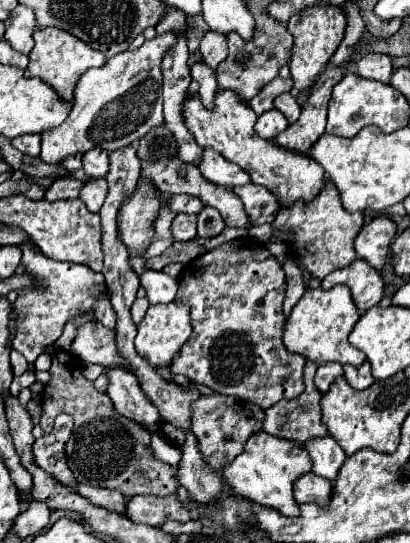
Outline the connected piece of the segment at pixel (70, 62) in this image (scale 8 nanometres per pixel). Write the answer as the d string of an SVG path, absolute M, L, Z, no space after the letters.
M40 28L34 32L34 48L28 54L30 64L24 70L26 76L34 76L40 78L42 82L46 82L48 86L54 88L54 92L60 96L62 102L70 102L72 100L72 90L76 86L76 82L80 80L80 76L94 66L102 66L106 62L104 54L100 54L98 50L92 50L88 44L80 42L76 36L66 34L60 28Z

